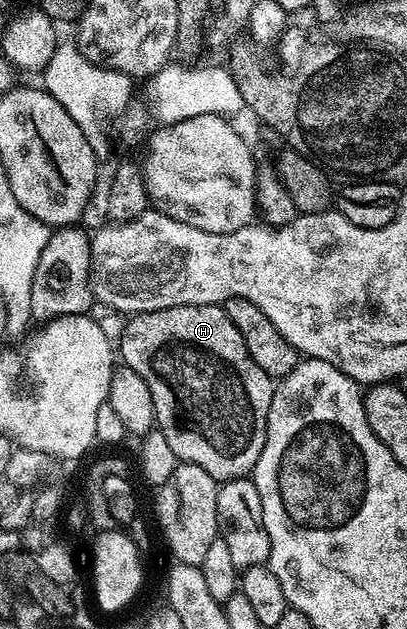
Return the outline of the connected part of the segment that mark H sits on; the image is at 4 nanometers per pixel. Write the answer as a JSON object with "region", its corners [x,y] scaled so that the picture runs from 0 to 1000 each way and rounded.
{"region":[[[526,482],[514,485],[435,485],[415,491],[346,494],[324,499],[314,507],[322,509],[305,517],[302,534],[287,539],[287,558],[297,566],[300,582],[327,587],[327,593],[346,593],[346,599],[356,599],[356,606],[366,612],[366,625],[376,625],[386,684],[405,688],[405,701],[415,701],[415,714],[425,714],[432,731],[472,736],[504,746],[504,752],[514,752],[533,765],[614,757],[631,739],[631,727],[641,727],[641,714],[651,707],[661,644],[671,638],[676,609],[651,593],[651,587],[641,587],[641,580],[631,580],[631,574],[622,574],[622,568],[612,568],[612,555],[602,555],[602,541],[595,539],[592,529],[582,529],[582,517],[572,517],[572,510],[563,510],[555,486]]]}

